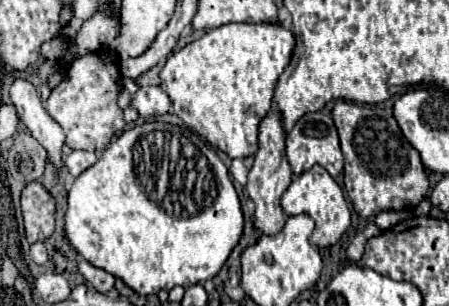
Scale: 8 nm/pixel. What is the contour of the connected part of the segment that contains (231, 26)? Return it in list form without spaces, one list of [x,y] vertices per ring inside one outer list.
[[[228,23],[206,31],[200,39],[172,53],[160,71],[160,79],[172,101],[174,113],[230,159],[248,157],[258,151],[258,127],[272,105],[272,89],[290,63],[296,47],[294,33],[280,23]]]

